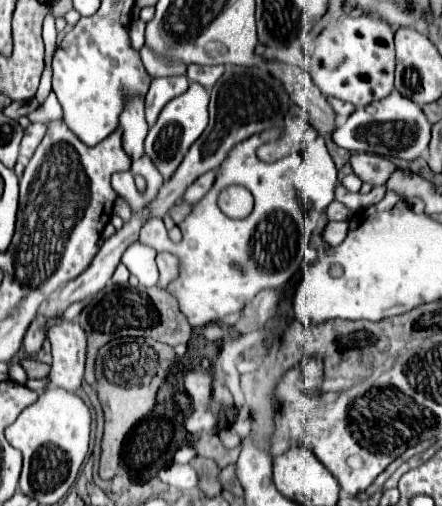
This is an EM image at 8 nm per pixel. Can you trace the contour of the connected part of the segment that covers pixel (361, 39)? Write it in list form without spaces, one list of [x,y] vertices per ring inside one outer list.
[[[344,17],[334,27],[326,27],[314,41],[310,75],[314,85],[330,97],[352,103],[354,107],[364,107],[372,101],[384,99],[394,89],[394,37],[386,21],[378,17]]]

